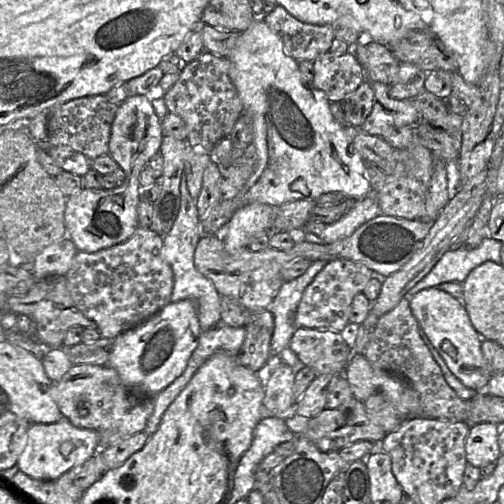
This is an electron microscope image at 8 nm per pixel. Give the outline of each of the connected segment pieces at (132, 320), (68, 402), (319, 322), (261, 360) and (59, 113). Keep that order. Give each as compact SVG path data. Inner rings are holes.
M138 226L132 236L120 244L94 253L77 251L65 275L68 290L81 313L97 323L103 338L115 339L126 330L141 325L171 302L174 276L171 267L163 259L162 246L163 237Z
M73 365L60 381L51 386L51 397L64 418L76 427L99 433L99 450L118 439L142 432L154 410L153 396L140 396L135 390L126 388L116 370L109 365Z
M348 259L327 262L302 295L295 316L297 327L341 332L349 323L354 296L363 291L371 278L372 270L360 262Z
M269 309L252 312L245 326L246 335L236 360L254 372L262 369L271 357L274 316Z
M105 95L85 96L56 105L48 111L48 141L53 145L69 146L89 160L109 153L112 123L120 104L110 102Z

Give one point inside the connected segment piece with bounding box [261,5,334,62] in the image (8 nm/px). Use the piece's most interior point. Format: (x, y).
(302, 41)

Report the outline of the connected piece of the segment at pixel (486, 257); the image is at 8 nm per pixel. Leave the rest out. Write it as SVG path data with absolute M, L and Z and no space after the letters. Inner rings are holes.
M486 235L475 248L462 247L447 251L431 271L415 284L404 297L412 297L426 288L437 287L446 282L463 283L469 273L486 261L501 263L502 242Z

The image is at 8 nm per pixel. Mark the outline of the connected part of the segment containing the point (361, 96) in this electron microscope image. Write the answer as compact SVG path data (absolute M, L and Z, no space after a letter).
M365 80L355 91L342 100L330 102L330 110L335 120L343 126L361 128L374 105L372 82Z

